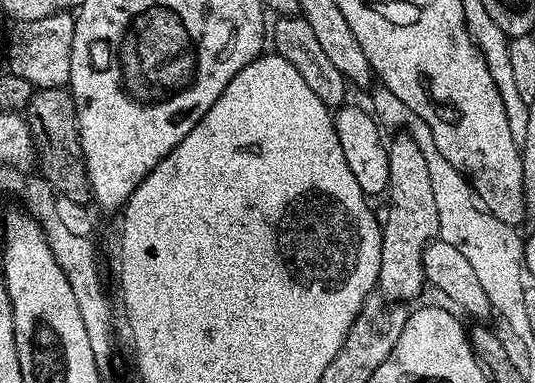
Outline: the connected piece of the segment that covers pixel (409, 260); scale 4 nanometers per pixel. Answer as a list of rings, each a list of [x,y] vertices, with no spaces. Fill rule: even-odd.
[[[400,133],[396,137],[387,146],[389,183],[386,190],[386,198],[388,197],[388,207],[386,209],[386,219],[384,215],[381,226],[381,263],[377,290],[389,302],[408,303],[408,300],[416,298],[421,293],[422,287],[425,288],[426,280],[422,255],[426,246],[438,237],[441,217],[436,206],[430,172],[428,172],[428,165],[423,151],[418,149],[417,143],[410,135]]]

